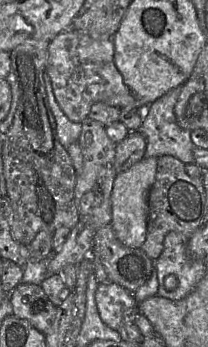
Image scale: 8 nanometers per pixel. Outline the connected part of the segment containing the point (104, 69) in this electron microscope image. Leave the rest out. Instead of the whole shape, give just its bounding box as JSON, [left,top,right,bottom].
[45,31,141,122]

